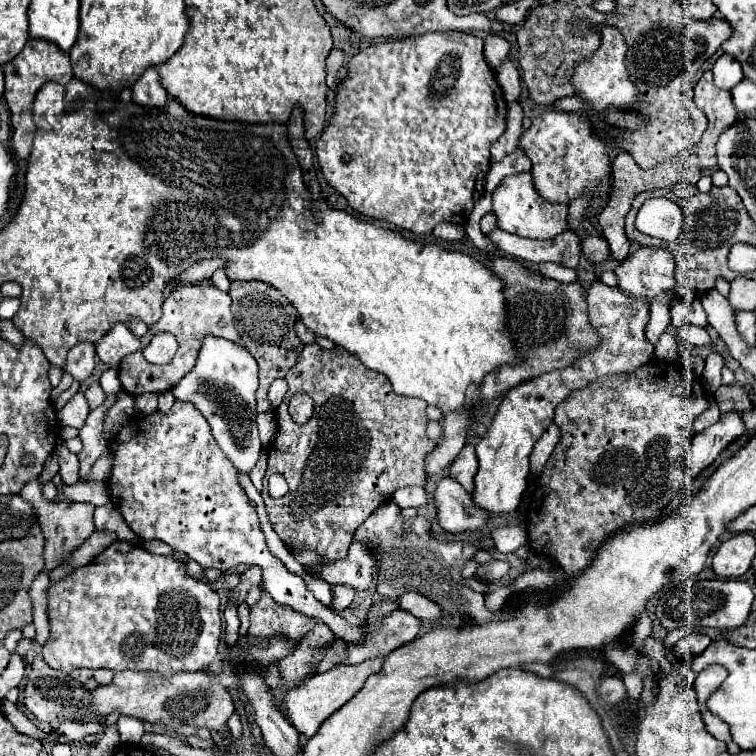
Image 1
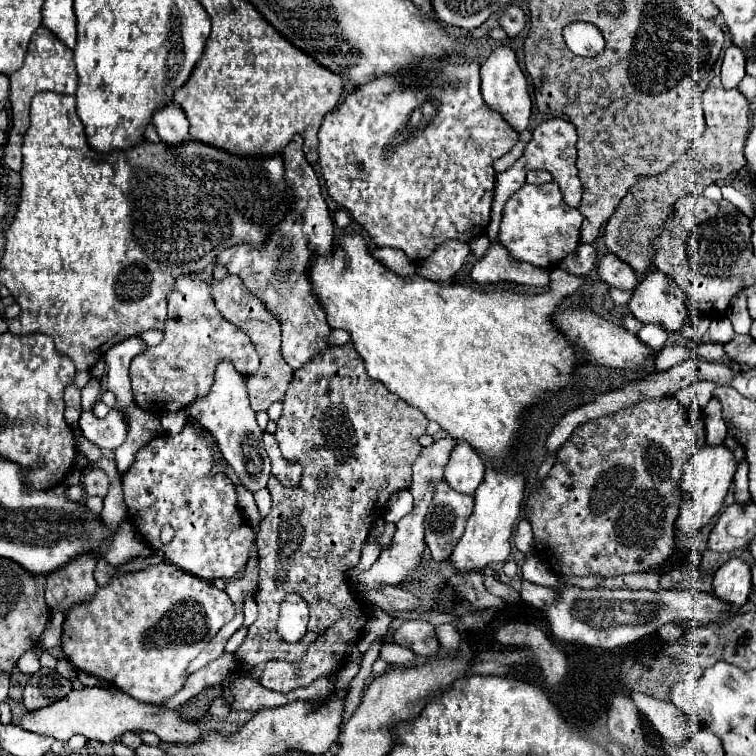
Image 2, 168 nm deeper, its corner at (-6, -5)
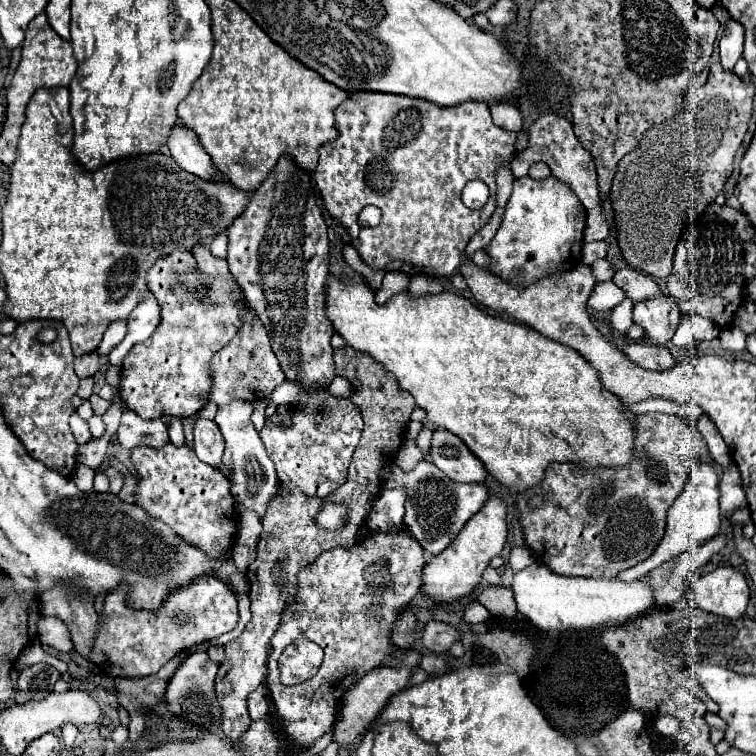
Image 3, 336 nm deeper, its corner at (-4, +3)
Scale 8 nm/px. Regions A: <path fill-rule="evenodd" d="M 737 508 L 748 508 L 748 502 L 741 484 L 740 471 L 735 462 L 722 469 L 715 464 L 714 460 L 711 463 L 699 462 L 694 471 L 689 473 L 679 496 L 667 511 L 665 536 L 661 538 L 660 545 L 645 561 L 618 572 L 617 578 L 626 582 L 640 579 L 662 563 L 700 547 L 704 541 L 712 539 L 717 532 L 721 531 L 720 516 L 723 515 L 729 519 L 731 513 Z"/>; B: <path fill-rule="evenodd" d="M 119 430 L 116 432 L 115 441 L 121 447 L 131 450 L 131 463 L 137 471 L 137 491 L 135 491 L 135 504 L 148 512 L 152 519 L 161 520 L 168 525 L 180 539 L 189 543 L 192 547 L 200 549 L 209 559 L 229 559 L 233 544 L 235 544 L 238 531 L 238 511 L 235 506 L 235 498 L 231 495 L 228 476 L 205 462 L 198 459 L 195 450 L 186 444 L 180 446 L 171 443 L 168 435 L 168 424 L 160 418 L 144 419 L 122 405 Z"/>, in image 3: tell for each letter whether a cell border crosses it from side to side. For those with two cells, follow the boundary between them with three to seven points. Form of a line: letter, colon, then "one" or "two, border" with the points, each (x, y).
A: two, border (721, 469), (719, 471), (718, 488), (719, 509), (722, 514)
B: two, border (169, 440), (159, 447), (140, 445), (135, 446), (131, 450)

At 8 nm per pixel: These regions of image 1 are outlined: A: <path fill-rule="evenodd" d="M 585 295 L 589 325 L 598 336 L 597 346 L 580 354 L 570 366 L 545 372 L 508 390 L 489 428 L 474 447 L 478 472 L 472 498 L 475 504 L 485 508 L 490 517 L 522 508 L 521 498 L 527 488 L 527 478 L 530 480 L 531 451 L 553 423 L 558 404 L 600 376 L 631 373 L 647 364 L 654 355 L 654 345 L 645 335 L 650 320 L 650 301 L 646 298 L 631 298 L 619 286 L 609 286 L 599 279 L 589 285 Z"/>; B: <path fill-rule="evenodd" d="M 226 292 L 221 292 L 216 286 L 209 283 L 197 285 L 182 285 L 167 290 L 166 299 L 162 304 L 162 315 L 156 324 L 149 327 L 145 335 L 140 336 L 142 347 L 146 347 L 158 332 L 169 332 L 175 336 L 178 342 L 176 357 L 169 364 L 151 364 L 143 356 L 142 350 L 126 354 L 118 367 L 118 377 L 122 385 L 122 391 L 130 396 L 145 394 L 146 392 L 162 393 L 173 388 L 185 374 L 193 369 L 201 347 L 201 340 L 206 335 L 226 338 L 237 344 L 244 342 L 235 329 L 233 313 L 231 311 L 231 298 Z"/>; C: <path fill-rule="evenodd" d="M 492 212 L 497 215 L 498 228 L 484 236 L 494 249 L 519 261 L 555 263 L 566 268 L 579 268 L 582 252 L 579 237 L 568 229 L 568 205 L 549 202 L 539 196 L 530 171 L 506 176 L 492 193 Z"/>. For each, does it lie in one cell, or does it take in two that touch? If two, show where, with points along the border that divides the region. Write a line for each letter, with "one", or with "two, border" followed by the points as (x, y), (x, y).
A: one
B: one
C: two, border (498, 228), (520, 237), (538, 239), (552, 237), (567, 229)

